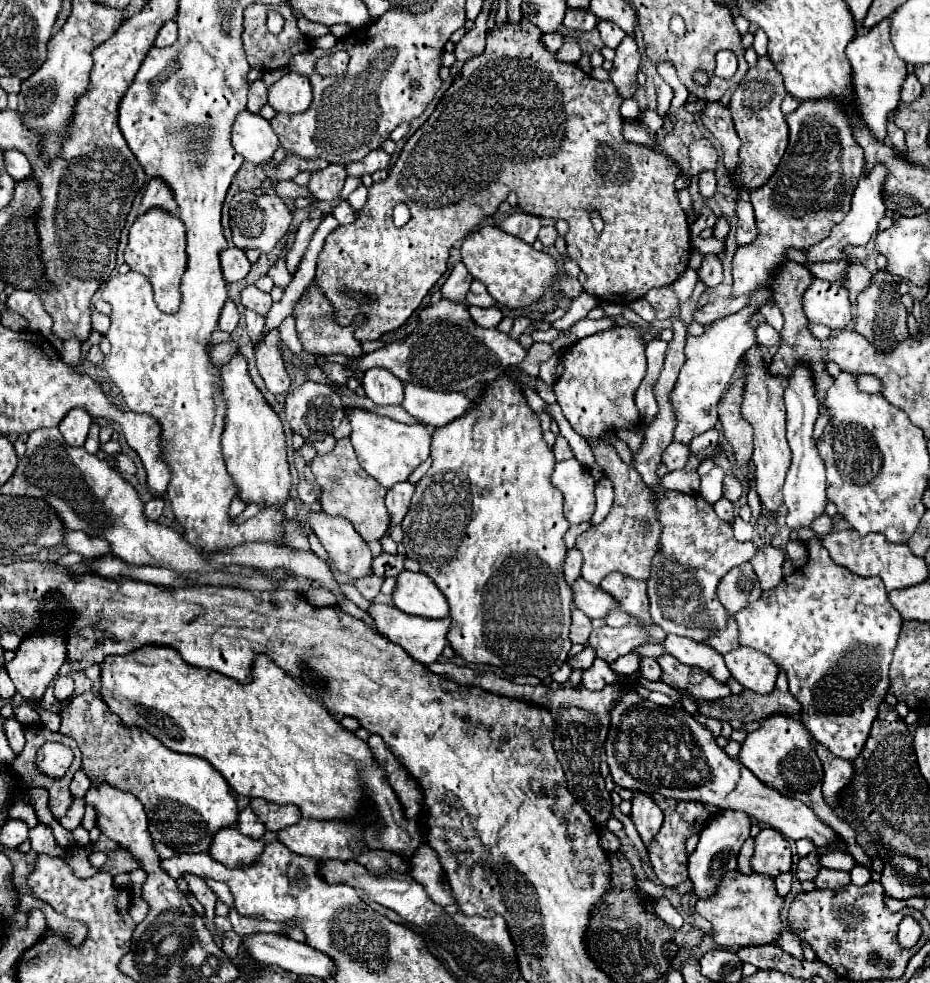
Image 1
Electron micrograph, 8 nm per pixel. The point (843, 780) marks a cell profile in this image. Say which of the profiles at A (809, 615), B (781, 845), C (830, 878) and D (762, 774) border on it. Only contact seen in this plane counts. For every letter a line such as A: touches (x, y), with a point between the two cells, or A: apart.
A: touches (832, 752)
B: apart
C: apart
D: touches (823, 775)

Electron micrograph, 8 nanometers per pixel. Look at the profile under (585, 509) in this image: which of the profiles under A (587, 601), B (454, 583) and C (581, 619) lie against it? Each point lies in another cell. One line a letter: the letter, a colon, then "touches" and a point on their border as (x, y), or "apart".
A: apart
B: touches (561, 494)
C: apart

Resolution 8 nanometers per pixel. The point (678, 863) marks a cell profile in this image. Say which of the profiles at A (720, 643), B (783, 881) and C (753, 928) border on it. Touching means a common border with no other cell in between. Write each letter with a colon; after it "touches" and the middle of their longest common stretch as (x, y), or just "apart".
A: apart
B: apart
C: apart

